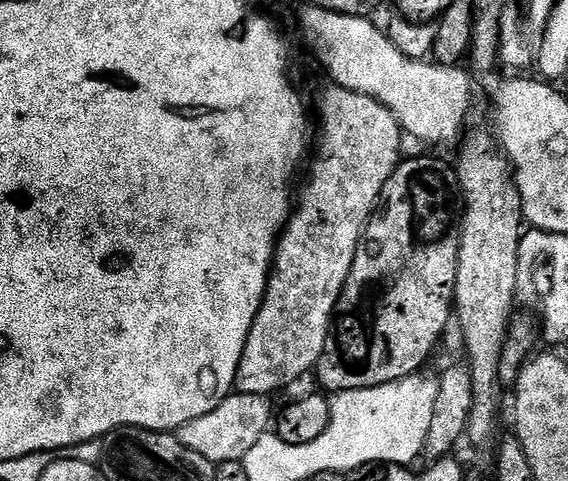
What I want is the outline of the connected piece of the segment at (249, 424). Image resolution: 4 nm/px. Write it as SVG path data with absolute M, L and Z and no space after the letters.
M233 392L232 396L226 398L222 403L218 403L218 407L214 407L214 411L210 411L210 415L202 415L202 419L194 419L190 423L186 423L178 431L178 436L186 447L190 447L190 451L198 451L206 459L210 459L213 463L223 463L226 461L243 462L244 456L250 451L250 447L254 447L254 443L258 443L258 439L262 439L264 433L269 432L271 423L274 421L274 413L272 417L272 405L269 398L265 395L254 395L253 393Z

